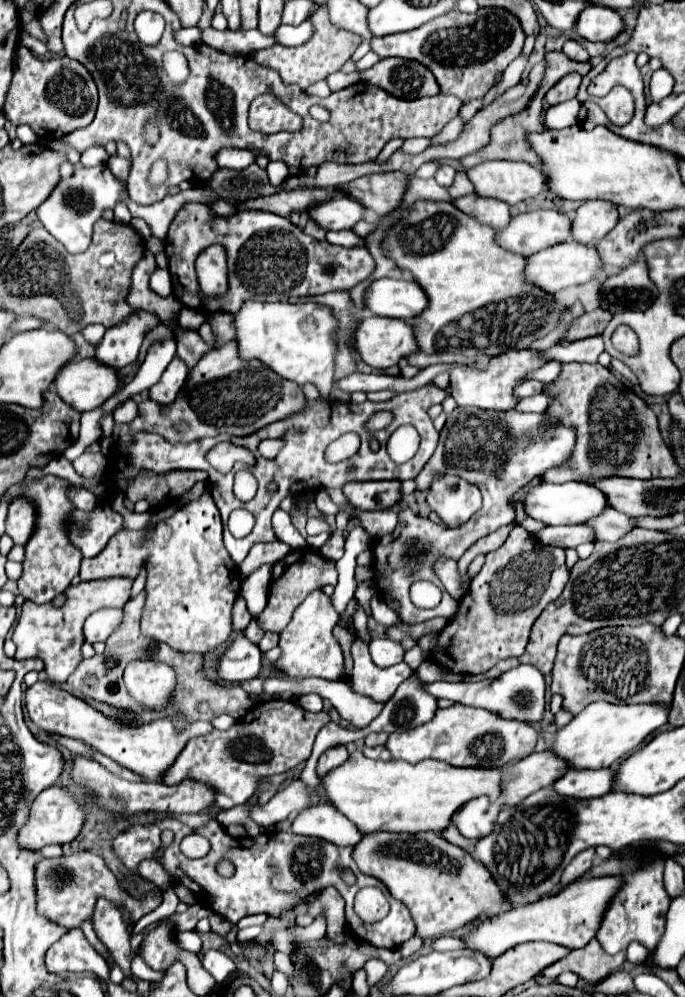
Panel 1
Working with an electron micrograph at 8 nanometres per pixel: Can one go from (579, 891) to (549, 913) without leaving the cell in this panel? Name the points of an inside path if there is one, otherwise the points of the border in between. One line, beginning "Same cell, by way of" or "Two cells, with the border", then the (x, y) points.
Same cell, by way of (564, 901)

